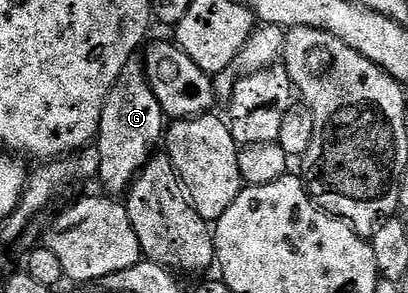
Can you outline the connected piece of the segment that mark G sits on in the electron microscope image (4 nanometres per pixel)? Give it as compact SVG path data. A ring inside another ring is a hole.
M131 60L111 86L98 125L96 145L100 152L100 166L96 178L98 182L102 181L106 189L103 191L118 196L118 193L121 195L129 187L155 153L154 145L163 141L162 122L164 115L152 88L146 82L143 63Z

